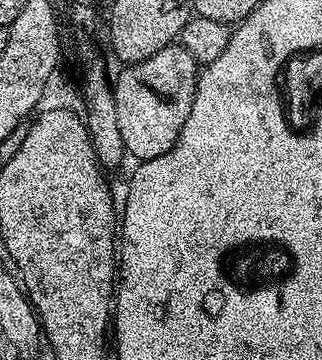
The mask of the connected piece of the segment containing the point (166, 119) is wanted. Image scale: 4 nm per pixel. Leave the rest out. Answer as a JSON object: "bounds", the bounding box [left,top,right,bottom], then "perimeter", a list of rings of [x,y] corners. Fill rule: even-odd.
{"bounds":[114,42,200,161],"perimeter":[[[176,42],[165,46],[165,50],[157,50],[153,58],[145,58],[136,64],[126,65],[119,77],[114,77],[115,105],[117,106],[117,126],[121,130],[121,142],[128,153],[136,156],[136,161],[152,160],[168,152],[177,142],[181,134],[181,126],[185,126],[185,118],[189,118],[189,110],[195,97],[195,82],[199,78],[200,65],[196,64],[193,54]]]}

